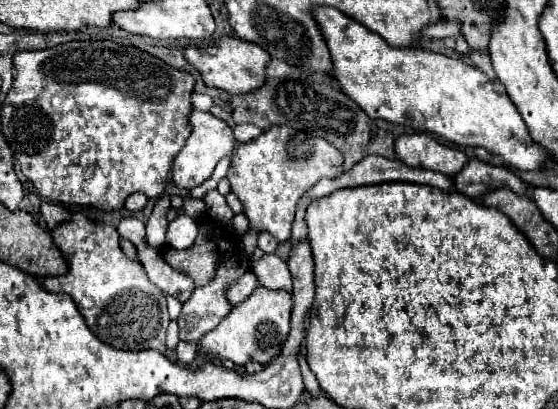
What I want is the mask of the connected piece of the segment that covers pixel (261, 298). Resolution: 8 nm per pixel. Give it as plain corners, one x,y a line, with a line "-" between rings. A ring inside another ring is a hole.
258,287
246,301
236,305
214,331
200,337
198,359
216,357
220,361
228,359
234,365
246,365
248,361
258,361
266,365
282,351
282,345
290,331
290,311
292,311
292,297
288,291

